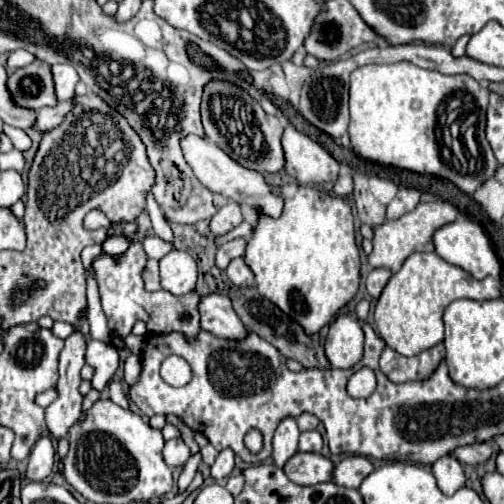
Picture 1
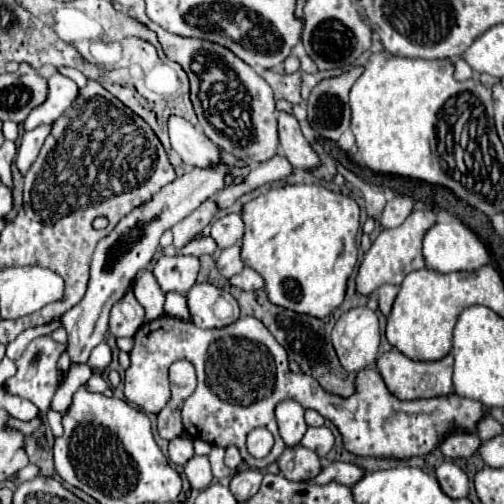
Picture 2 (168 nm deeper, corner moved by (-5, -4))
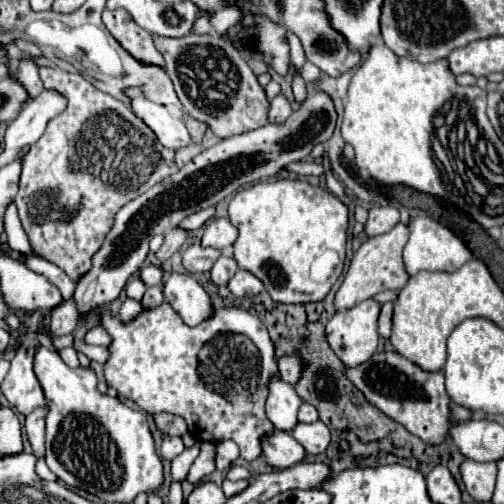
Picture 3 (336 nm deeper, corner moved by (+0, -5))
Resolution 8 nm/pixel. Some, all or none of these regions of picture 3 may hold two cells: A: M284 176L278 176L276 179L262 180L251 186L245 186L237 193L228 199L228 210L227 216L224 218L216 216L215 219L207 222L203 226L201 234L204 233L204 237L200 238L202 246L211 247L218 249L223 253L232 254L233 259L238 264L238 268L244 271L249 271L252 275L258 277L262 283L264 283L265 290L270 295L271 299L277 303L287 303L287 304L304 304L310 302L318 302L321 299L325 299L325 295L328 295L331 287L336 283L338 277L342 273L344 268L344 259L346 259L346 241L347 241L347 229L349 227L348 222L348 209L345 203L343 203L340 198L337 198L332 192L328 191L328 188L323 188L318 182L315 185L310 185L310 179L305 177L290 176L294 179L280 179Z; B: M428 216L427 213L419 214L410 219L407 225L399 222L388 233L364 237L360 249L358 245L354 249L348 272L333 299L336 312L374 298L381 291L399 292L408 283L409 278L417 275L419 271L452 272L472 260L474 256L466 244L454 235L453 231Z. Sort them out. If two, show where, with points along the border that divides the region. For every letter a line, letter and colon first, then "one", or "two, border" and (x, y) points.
A: two, border (226, 216), (236, 230), (231, 253)
B: two, border (407, 225), (407, 241), (402, 249), (401, 258), (404, 270), (409, 277)

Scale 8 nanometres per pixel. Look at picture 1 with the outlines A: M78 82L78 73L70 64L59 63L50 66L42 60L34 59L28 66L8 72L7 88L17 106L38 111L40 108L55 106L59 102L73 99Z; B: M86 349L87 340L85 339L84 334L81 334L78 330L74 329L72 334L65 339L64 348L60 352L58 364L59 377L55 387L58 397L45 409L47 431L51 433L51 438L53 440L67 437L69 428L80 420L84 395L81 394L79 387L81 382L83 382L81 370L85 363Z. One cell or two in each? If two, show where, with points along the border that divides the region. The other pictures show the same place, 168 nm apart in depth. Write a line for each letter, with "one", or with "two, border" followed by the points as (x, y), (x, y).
A: two, border (51, 66), (50, 70), (57, 102)
B: one

